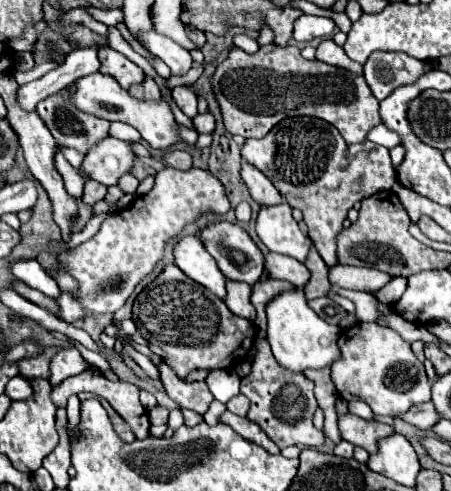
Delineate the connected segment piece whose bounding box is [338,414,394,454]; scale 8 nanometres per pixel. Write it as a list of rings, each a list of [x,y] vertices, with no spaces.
[[[344,414],[338,420],[338,428],[344,440],[352,442],[354,446],[364,448],[368,454],[378,452],[378,442],[392,436],[394,428],[380,424],[380,422],[368,422],[362,418],[356,418],[352,414]]]

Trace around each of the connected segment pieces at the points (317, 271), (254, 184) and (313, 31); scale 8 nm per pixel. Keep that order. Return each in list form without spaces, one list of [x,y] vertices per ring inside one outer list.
[[[314,244],[310,246],[310,254],[304,262],[310,272],[312,272],[312,278],[310,282],[304,286],[304,294],[306,294],[306,300],[312,300],[312,298],[318,298],[318,296],[326,296],[326,292],[330,290],[330,282],[328,282],[328,266],[324,264],[324,260],[320,258],[318,250],[314,248]]]
[[[242,162],[242,178],[244,178],[254,202],[258,202],[260,206],[278,206],[278,204],[282,204],[280,192],[274,188],[274,184],[258,168]]]
[[[302,14],[294,26],[294,40],[308,42],[312,38],[328,38],[334,34],[334,30],[336,30],[336,24],[332,18]]]

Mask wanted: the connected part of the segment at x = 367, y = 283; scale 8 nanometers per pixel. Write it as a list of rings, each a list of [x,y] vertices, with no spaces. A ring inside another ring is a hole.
[[[332,266],[330,282],[340,288],[372,293],[388,283],[390,276],[374,268],[354,266]]]

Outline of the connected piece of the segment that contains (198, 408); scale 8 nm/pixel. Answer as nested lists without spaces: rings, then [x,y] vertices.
[[[165,362],[158,366],[158,370],[160,370],[160,378],[162,378],[162,384],[164,384],[168,396],[180,408],[188,408],[201,415],[207,412],[214,396],[208,390],[206,382],[186,382],[186,380],[178,378]]]

